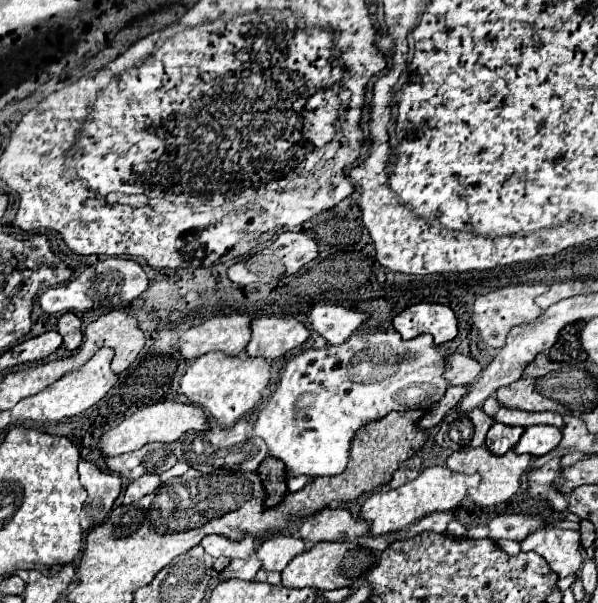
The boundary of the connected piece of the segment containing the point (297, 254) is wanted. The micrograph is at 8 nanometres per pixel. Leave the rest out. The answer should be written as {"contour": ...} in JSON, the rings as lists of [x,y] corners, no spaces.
{"contour":[[[284,231],[280,233],[272,245],[268,245],[266,249],[258,251],[256,257],[248,257],[248,259],[242,259],[238,263],[234,263],[232,267],[228,267],[228,279],[232,279],[234,283],[242,283],[242,285],[248,285],[248,283],[256,283],[256,281],[262,281],[262,283],[270,283],[272,279],[276,281],[280,275],[292,275],[296,273],[300,267],[304,267],[308,261],[312,261],[314,257],[318,255],[318,247],[316,247],[316,241],[306,237],[304,233],[294,233],[294,231]]]}

